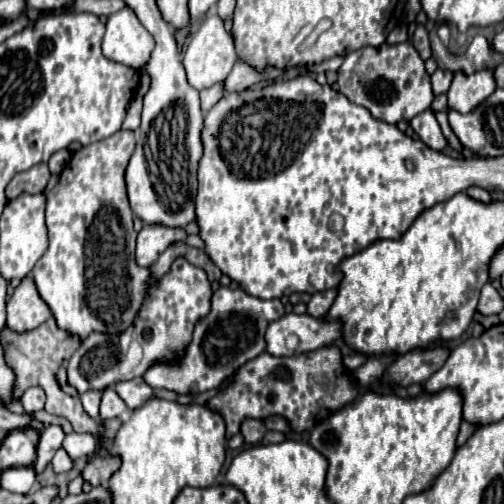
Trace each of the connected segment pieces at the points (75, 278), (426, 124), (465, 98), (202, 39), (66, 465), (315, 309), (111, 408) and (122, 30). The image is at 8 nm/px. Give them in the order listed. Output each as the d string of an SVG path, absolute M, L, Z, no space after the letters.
M118 130L110 138L84 146L72 154L72 160L60 174L58 184L48 194L46 204L46 226L48 226L48 250L36 262L32 270L34 284L40 298L52 310L52 316L60 330L68 336L84 340L88 334L122 334L128 330L150 294L154 284L150 268L138 266L136 262L136 230L132 226L132 208L128 204L124 170L134 152L134 132Z
M424 110L422 114L418 114L416 118L410 120L410 126L414 128L414 132L420 136L420 140L432 148L432 150L442 150L446 146L446 138L434 118L432 110Z
M484 68L474 74L456 72L448 90L448 106L466 114L484 102L496 90L494 68Z
M210 12L208 18L202 22L200 30L192 36L192 40L184 52L184 68L188 74L188 82L196 90L210 88L216 82L224 82L236 62L238 62L238 54L236 54L232 36L224 30L224 22L220 22L220 18L216 18L216 12Z
M60 448L54 455L51 465L56 474L62 474L62 472L68 472L73 467L73 461L67 452L63 448Z
M332 288L332 290L324 290L320 294L314 294L312 300L308 302L308 314L312 314L312 316L326 316L328 314L328 308L336 300L336 294L338 294L338 288Z
M108 388L104 390L104 396L102 396L102 404L100 404L100 418L102 420L110 420L110 418L120 418L128 412L128 406L126 402L116 394L114 388Z
M126 6L108 16L106 34L102 40L102 52L106 58L132 68L140 68L144 62L148 62L152 46L152 36L148 30L144 30L132 8Z

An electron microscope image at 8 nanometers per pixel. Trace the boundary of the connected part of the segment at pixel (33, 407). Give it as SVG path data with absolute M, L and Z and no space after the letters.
M32 386L28 388L24 394L22 394L22 406L26 412L36 412L36 410L42 410L44 408L44 390L40 386Z

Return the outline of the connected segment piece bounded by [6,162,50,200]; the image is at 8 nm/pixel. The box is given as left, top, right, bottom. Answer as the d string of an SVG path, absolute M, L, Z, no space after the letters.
M46 162L36 164L36 166L32 166L30 170L16 174L16 176L8 182L8 186L6 186L6 198L12 200L12 198L20 196L22 192L36 194L36 192L40 192L40 190L46 188L48 178L50 178L48 164L46 164Z

